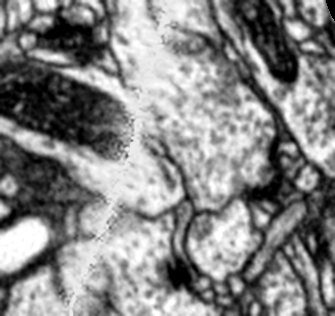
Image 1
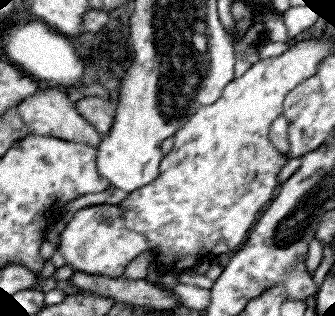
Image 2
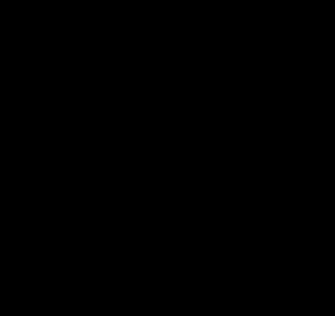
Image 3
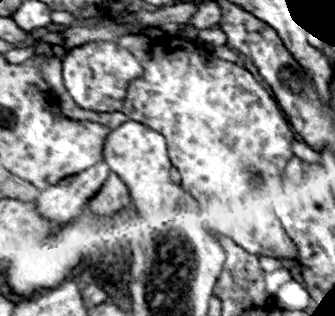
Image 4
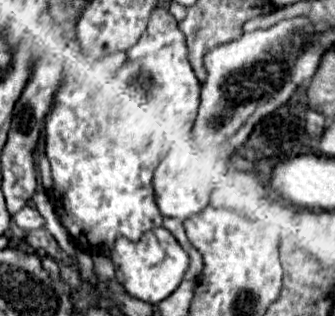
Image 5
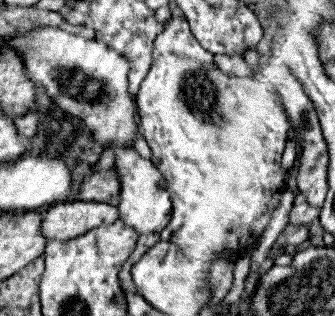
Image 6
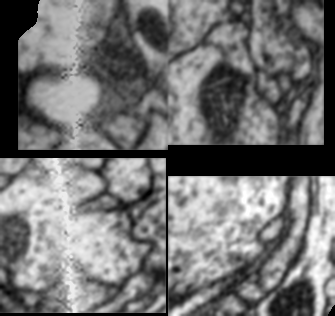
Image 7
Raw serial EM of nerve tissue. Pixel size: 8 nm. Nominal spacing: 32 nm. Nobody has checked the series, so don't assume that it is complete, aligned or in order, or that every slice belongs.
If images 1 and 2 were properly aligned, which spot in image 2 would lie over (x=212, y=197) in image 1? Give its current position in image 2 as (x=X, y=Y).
(x=140, y=216)

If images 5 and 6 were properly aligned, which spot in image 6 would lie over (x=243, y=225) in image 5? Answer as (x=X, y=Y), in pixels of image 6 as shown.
(x=82, y=240)

